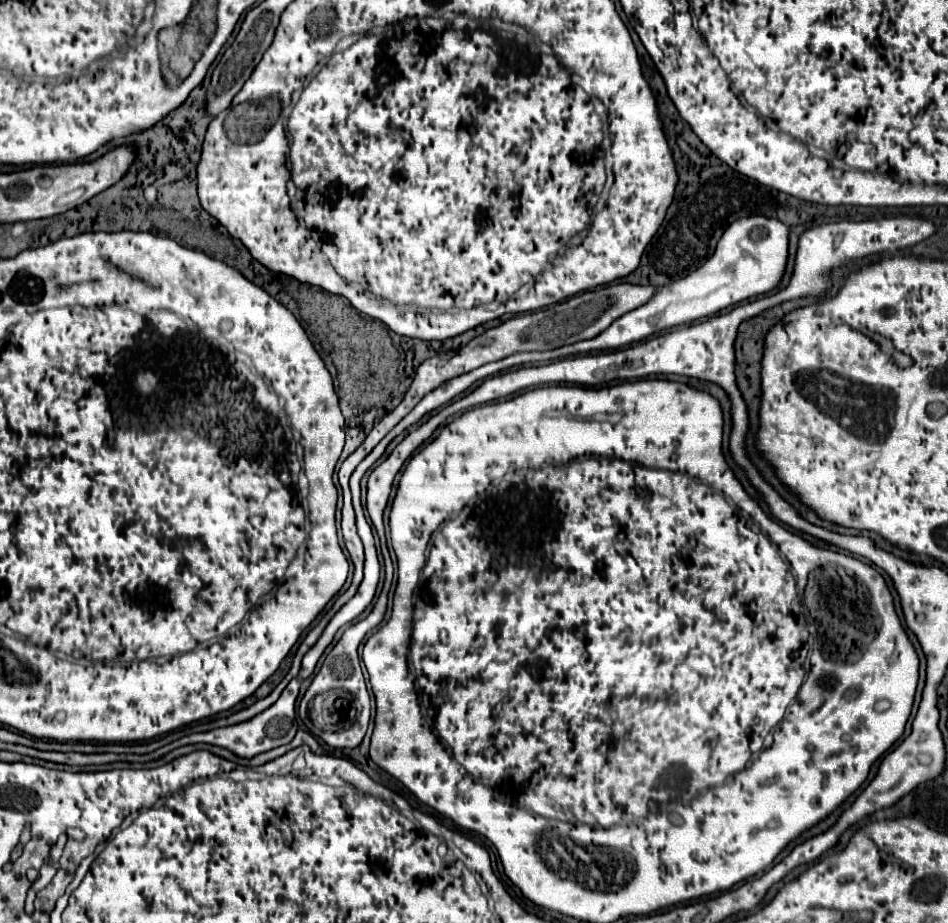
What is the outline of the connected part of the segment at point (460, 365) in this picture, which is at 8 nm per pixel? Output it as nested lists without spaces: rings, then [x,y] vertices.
[[[613,282],[613,284],[605,284],[599,286],[595,290],[583,292],[579,296],[569,298],[567,302],[559,302],[547,310],[539,310],[533,314],[523,314],[523,316],[515,316],[507,322],[503,322],[497,328],[491,328],[487,332],[483,332],[481,336],[473,338],[467,346],[455,350],[455,352],[447,352],[447,354],[439,354],[435,358],[425,360],[415,374],[415,380],[411,384],[411,388],[407,390],[403,402],[391,412],[387,414],[379,424],[373,426],[373,430],[369,432],[369,436],[365,438],[365,442],[341,464],[339,470],[339,484],[349,484],[349,478],[353,474],[353,470],[357,468],[357,464],[391,432],[391,428],[401,422],[417,404],[419,400],[429,394],[431,390],[435,390],[439,384],[443,384],[445,380],[451,380],[459,374],[471,372],[483,364],[501,360],[505,356],[511,356],[513,352],[529,352],[529,350],[551,350],[551,348],[559,348],[563,344],[573,344],[579,340],[589,340],[595,338],[599,332],[603,332],[605,328],[609,328],[617,318],[621,318],[623,314],[647,304],[659,288],[655,286],[641,286],[641,284],[627,284],[627,282]]]

